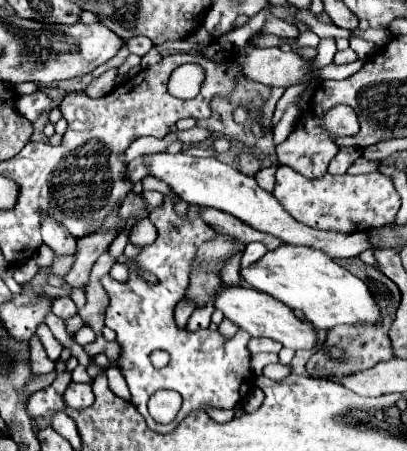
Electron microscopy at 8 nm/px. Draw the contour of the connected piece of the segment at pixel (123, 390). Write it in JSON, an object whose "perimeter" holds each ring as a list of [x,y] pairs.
{"perimeter":[[[109,365],[109,387],[111,387],[111,391],[113,391],[117,397],[129,401],[129,389],[127,389],[127,383],[125,383],[123,375],[119,373],[119,369],[113,367],[113,365]]]}

